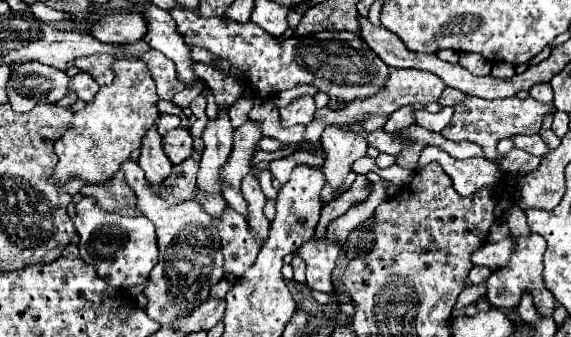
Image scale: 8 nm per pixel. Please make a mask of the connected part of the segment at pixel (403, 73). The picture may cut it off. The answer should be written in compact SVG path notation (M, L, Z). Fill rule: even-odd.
M392 68L392 74L388 78L388 86L384 88L384 94L376 94L376 98L366 98L366 102L352 102L352 106L346 106L344 110L328 110L328 108L320 108L316 110L314 114L314 120L306 126L306 138L304 142L316 142L320 140L320 134L322 134L322 126L326 124L352 124L356 120L362 120L370 114L382 114L382 116L390 116L392 112L396 112L398 108L402 106L414 106L414 104L430 104L430 102L436 102L442 94L442 90L446 88L444 80L440 80L436 74L432 72L424 72L424 70L394 70Z

